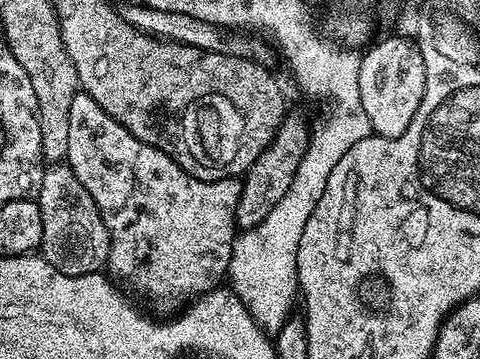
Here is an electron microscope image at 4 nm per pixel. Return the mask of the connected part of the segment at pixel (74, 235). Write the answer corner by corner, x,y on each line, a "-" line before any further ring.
52,163
44,170
38,204
42,211
44,240
39,252
62,275
90,275
101,272
108,264
112,236
90,191
78,183
72,168
66,163

